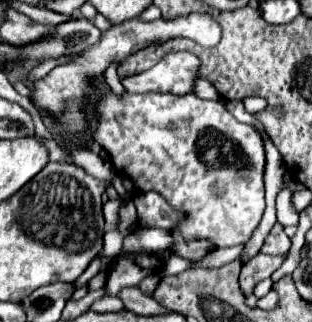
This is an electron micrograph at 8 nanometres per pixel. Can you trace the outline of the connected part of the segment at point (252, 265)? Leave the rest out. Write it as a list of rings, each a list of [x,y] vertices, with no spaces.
[[[257,254],[253,256],[241,270],[241,276],[239,276],[239,286],[243,290],[245,296],[253,294],[253,288],[255,284],[259,284],[261,280],[269,278],[279,266],[283,264],[283,258],[281,256],[269,256],[269,254]]]

